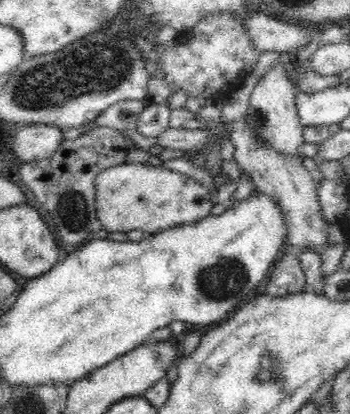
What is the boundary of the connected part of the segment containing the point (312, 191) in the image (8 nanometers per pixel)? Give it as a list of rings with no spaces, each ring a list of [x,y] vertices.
[[[245,118],[236,120],[229,134],[235,146],[235,162],[243,169],[255,184],[256,192],[270,196],[282,212],[287,226],[287,245],[289,251],[299,255],[303,251],[315,251],[321,254],[331,243],[328,243],[329,223],[321,215],[317,183],[313,173],[303,166],[301,157],[287,157],[275,153],[267,143],[261,143],[251,135]]]

